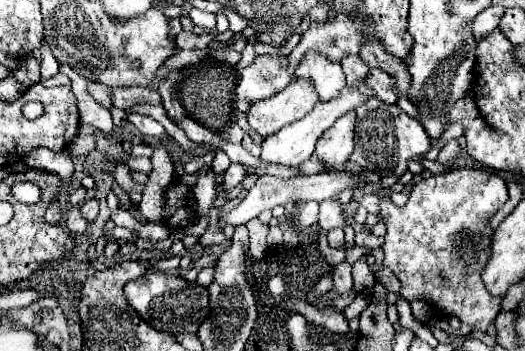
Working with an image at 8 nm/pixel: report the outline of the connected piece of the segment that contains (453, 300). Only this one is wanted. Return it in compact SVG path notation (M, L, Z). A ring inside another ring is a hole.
M452 168L442 174L430 176L414 184L410 198L404 206L394 206L388 196L380 198L380 216L386 222L386 242L384 250L384 266L390 268L400 280L400 294L412 302L418 298L430 298L438 310L444 314L456 312L464 326L470 330L484 330L500 312L500 298L492 296L482 284L482 270L490 258L492 230L490 220L496 210L508 200L508 188L502 176L488 168Z

